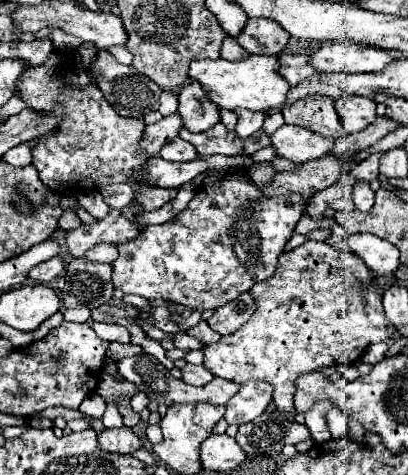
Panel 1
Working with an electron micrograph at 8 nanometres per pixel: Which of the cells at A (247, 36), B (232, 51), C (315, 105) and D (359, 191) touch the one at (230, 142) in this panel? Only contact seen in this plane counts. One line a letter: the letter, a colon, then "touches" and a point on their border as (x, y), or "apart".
A: apart
B: apart
C: apart
D: apart

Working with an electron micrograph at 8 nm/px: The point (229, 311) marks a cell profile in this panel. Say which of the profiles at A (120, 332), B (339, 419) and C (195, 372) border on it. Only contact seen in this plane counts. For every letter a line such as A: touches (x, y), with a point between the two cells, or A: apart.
A: apart
B: apart
C: apart

